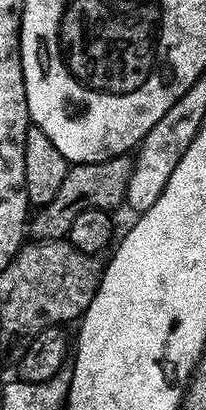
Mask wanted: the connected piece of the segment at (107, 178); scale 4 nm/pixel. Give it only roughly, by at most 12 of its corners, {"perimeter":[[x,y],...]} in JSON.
{"perimeter":[[134,156],[72,164],[53,203],[34,210],[32,238],[66,238],[86,209],[127,199]]}

